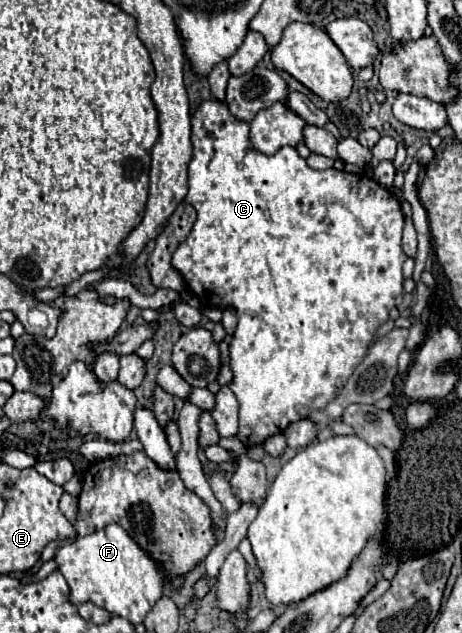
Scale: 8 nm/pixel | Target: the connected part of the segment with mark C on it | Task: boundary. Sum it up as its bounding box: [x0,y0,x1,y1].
[172,99,404,447]

